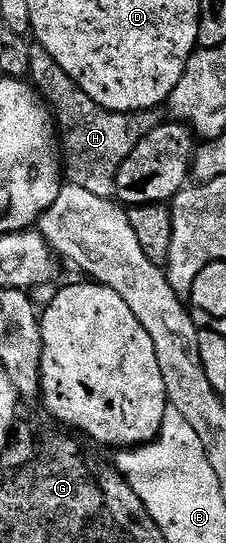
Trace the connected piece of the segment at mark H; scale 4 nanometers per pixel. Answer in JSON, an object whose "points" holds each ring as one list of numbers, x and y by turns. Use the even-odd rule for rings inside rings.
{"points":[[38,45,31,48,29,79,51,108,59,136,66,182,94,193,97,197,115,199,117,173,121,165,125,165,125,157,129,157,129,153,137,149,137,141,141,141,141,137,159,126,160,112,110,111,97,105,97,101,93,101,93,97,89,97,89,93,78,87,69,73,65,73,65,69,61,69,61,65,57,65,57,61,49,57,46,49]]}

